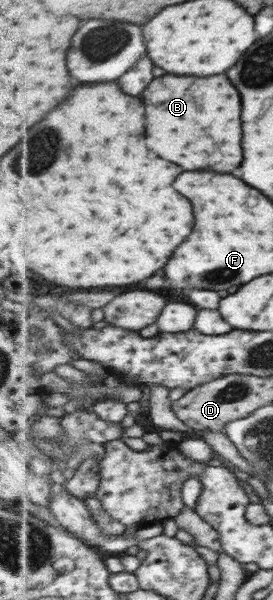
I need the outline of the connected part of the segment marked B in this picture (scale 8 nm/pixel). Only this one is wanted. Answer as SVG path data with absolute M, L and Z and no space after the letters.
M166 74L162 78L156 78L146 88L146 106L148 146L152 146L152 150L156 150L156 154L160 154L162 158L180 164L184 170L216 170L224 174L234 172L242 164L242 96L226 74L216 78Z

